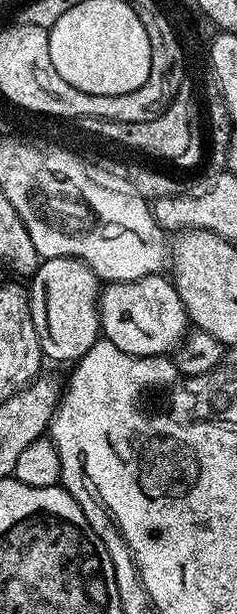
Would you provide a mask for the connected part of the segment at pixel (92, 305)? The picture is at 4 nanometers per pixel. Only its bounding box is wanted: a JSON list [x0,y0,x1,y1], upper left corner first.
[27,258,102,364]

